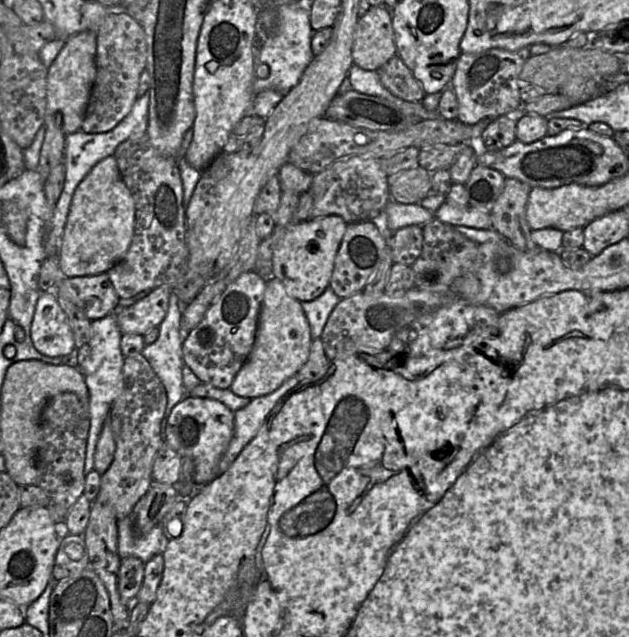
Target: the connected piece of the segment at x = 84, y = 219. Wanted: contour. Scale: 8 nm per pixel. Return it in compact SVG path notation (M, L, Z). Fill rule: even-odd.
M114 156L98 162L77 186L60 238L59 263L63 277L106 273L122 260L130 246L135 223L135 203L122 180Z

